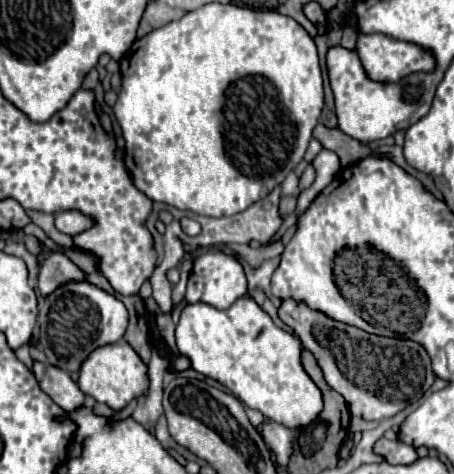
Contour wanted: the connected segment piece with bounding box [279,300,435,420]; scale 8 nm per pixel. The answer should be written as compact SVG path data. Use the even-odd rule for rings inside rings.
M283 300L279 318L297 334L303 348L313 352L325 382L345 398L351 414L357 418L391 418L405 406L417 402L435 380L429 354L419 342L367 334L355 326L335 322L323 312L309 310L295 300Z

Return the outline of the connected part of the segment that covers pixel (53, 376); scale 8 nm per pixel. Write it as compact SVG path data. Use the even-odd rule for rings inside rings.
M33 360L33 374L37 376L41 390L63 410L73 412L85 404L87 396L79 390L79 386L67 372L61 372L61 368L53 368L47 362Z

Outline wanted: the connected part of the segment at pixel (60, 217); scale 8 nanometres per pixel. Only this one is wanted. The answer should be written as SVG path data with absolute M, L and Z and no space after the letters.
M63 210L57 214L55 224L61 232L75 236L75 234L81 234L81 232L93 228L95 220L83 212L79 212L79 210Z

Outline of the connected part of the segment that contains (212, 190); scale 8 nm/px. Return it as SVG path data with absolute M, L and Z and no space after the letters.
M213 2L187 12L181 20L169 22L143 38L137 38L129 52L121 58L123 88L117 98L117 122L125 138L125 166L133 174L133 184L151 200L171 204L179 210L191 210L205 216L233 216L243 212L253 202L265 198L275 186L279 186L285 176L303 160L311 132L323 110L323 78L319 68L317 46L313 38L305 32L301 24L293 18L271 10L251 10L244 5Z

